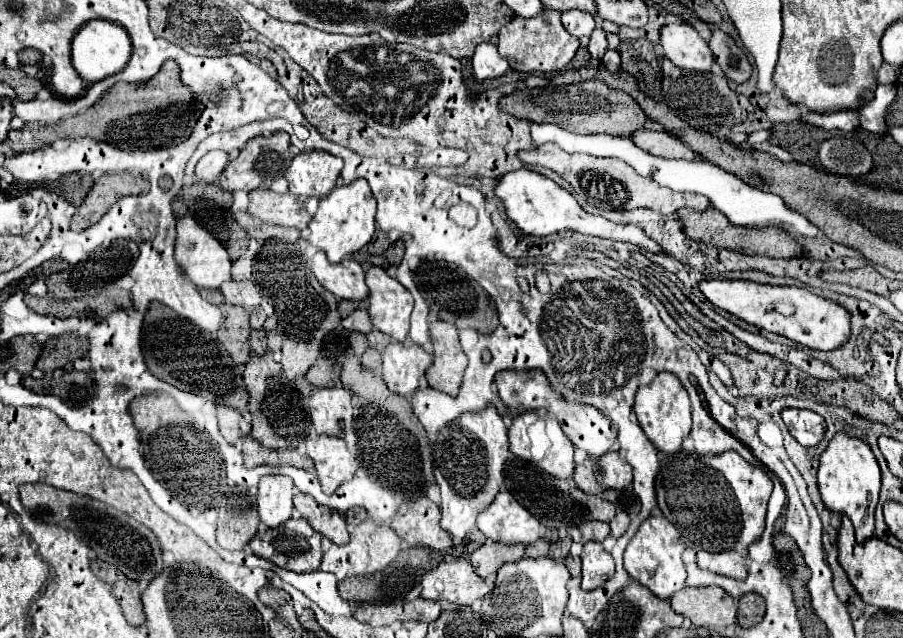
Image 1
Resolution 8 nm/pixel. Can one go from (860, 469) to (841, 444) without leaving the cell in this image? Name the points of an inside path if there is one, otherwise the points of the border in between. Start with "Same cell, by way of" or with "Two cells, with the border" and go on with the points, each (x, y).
Same cell, by way of (845, 459)

